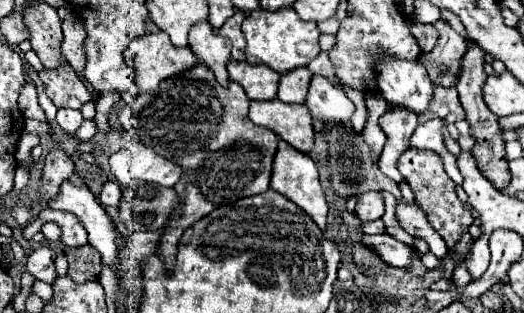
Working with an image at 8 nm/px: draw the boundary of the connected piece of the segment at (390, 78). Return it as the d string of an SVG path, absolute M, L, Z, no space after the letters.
M383 58L377 62L379 88L383 96L395 106L407 106L407 110L421 116L427 112L433 94L433 82L427 78L421 62L407 62L395 58Z

